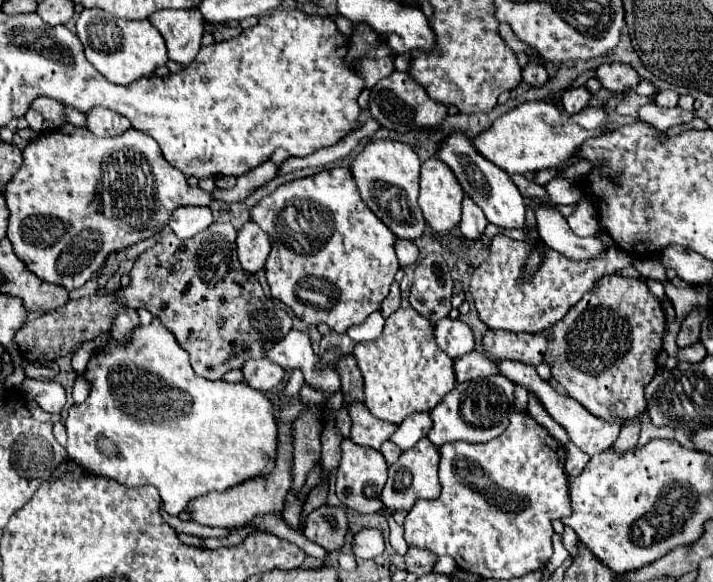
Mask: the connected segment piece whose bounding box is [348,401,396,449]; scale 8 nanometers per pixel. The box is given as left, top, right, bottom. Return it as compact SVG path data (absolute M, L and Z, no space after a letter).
M352 401L348 405L348 415L352 419L350 441L356 445L380 449L380 443L384 443L392 435L392 431L396 431L396 425L376 419L364 403Z

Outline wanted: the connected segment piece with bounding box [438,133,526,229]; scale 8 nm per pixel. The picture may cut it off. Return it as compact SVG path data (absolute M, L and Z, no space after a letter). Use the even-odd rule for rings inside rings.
M454 133L448 139L444 139L442 149L438 151L438 157L440 157L440 161L444 161L454 171L464 193L484 211L486 219L492 225L496 225L500 229L524 227L526 203L524 203L524 197L520 195L516 183L510 179L510 175L506 171L500 171L498 167L492 167L492 163L480 159L480 155L476 155L476 151L472 151L472 141L466 135Z

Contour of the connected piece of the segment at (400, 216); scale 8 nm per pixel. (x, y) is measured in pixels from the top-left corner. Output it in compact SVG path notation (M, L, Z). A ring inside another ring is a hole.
M374 139L366 149L352 159L350 171L360 187L364 203L386 223L386 227L402 239L416 241L426 231L426 219L418 205L418 179L420 179L420 159L416 151L400 141Z

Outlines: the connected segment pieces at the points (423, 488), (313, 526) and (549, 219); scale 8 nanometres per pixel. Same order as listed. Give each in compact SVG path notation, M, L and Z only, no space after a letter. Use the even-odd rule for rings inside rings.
M426 437L420 439L416 447L402 451L400 459L388 467L388 481L382 491L384 507L394 511L410 511L416 499L436 499L440 495L438 461L440 461L440 451L438 447L432 447L432 443Z
M322 505L314 513L310 513L304 525L304 535L328 551L342 547L346 531L348 531L346 513L338 507L328 505Z
M532 203L534 215L536 215L536 227L540 239L560 251L562 255L568 255L570 259L582 261L582 259L592 259L604 251L604 245L596 237L578 237L570 231L564 215L546 203Z

